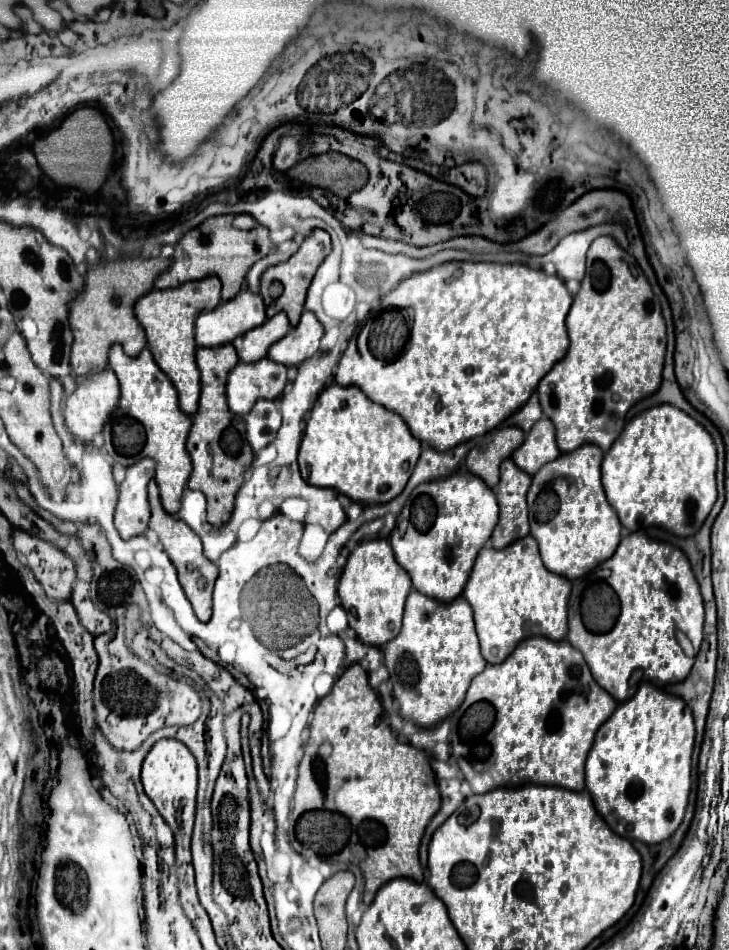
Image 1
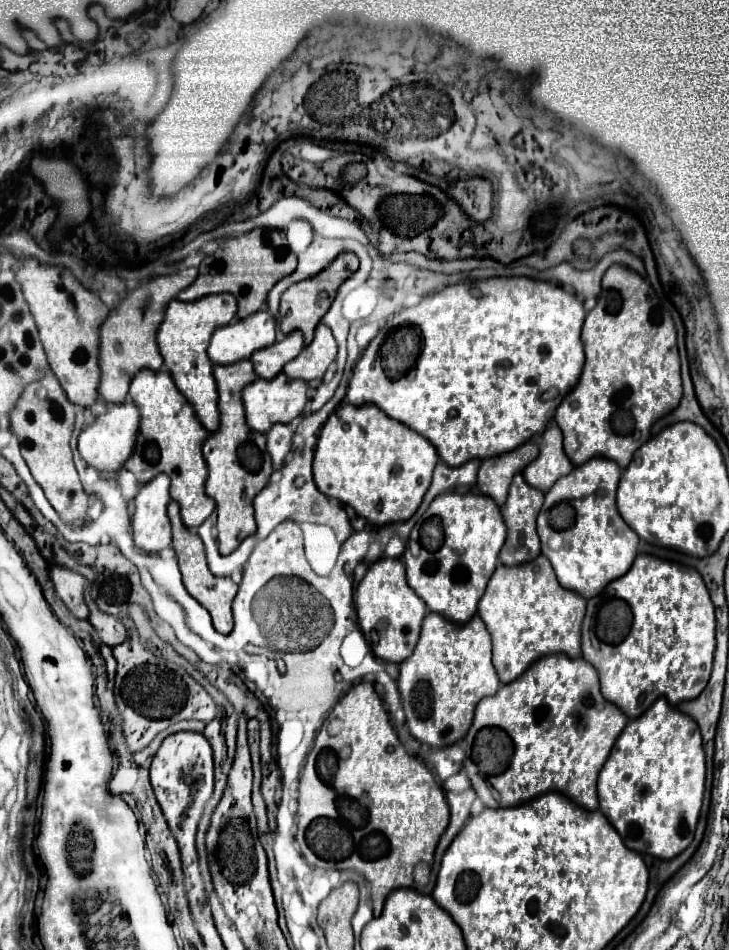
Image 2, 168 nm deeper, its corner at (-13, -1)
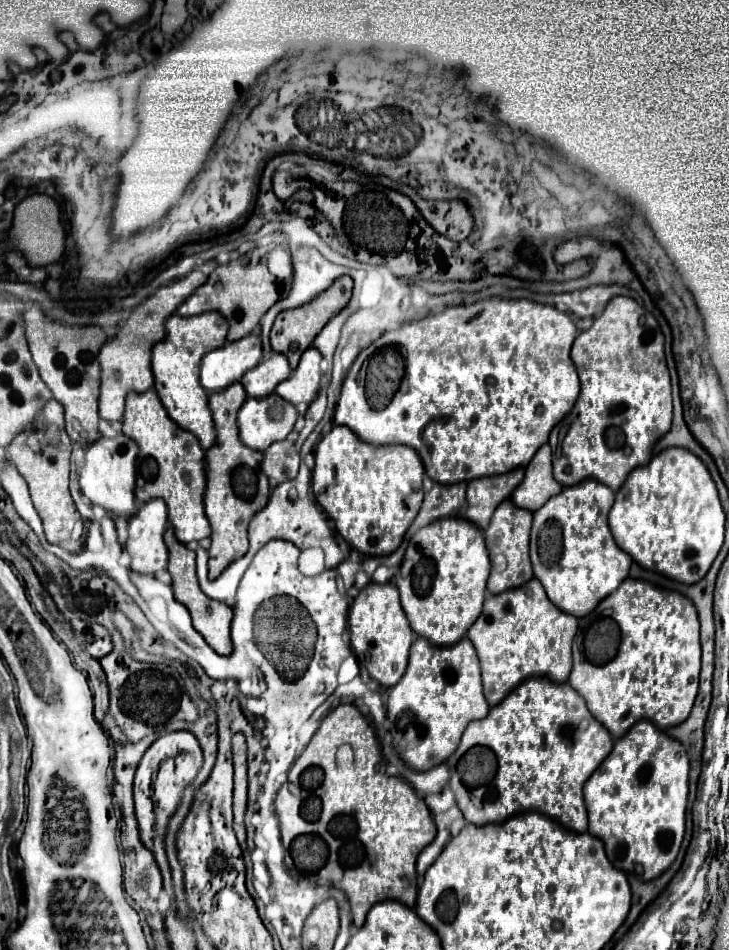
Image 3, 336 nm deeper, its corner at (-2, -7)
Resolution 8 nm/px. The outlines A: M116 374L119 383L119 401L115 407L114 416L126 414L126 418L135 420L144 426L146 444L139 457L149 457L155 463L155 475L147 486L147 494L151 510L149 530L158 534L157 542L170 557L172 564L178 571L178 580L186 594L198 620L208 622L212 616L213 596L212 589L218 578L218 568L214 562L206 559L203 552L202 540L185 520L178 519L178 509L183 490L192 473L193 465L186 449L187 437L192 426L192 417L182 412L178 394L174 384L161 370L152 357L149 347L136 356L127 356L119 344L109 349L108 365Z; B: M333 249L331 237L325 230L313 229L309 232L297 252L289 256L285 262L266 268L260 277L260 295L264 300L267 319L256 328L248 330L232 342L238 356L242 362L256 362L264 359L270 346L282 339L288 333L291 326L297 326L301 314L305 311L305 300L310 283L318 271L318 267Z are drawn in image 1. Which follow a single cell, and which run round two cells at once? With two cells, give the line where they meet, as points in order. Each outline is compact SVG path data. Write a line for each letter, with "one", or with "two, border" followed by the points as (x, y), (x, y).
A: two, border (153, 479), (157, 484), (161, 505), (168, 512), (174, 514)
B: two, border (267, 318), (281, 311), (287, 315), (291, 325)

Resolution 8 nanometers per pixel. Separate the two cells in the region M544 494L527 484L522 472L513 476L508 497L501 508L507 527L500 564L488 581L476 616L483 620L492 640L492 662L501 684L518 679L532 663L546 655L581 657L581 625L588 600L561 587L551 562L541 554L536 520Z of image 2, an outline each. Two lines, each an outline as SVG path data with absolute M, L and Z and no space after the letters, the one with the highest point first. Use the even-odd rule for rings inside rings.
M522 472L513 476L508 497L501 508L501 515L507 527L505 543L499 554L500 564L506 567L534 561L541 554L540 538L536 530L536 520L544 503L544 494L527 484Z
M544 555L513 567L499 564L488 581L485 594L478 604L476 616L483 620L492 640L492 662L501 684L512 683L518 679L532 663L546 655L565 655L571 659L581 657L581 625L588 600L581 594L561 587L555 576L551 562Z

